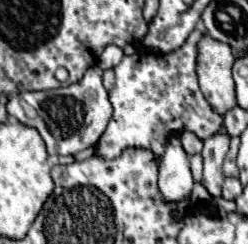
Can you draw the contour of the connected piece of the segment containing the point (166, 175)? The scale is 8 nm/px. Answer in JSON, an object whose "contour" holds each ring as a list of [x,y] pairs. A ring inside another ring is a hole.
{"contour":[[[179,134],[169,137],[165,153],[159,161],[159,189],[167,201],[191,197],[193,177],[189,171],[189,155],[181,145]]]}

